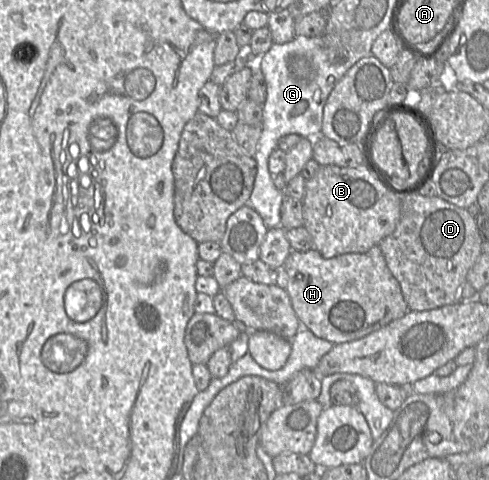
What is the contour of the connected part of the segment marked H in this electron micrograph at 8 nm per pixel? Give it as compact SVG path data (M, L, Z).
M379 245L366 253L346 253L332 258L322 257L315 249L291 250L279 271L281 285L302 326L332 344L361 339L409 311Z

